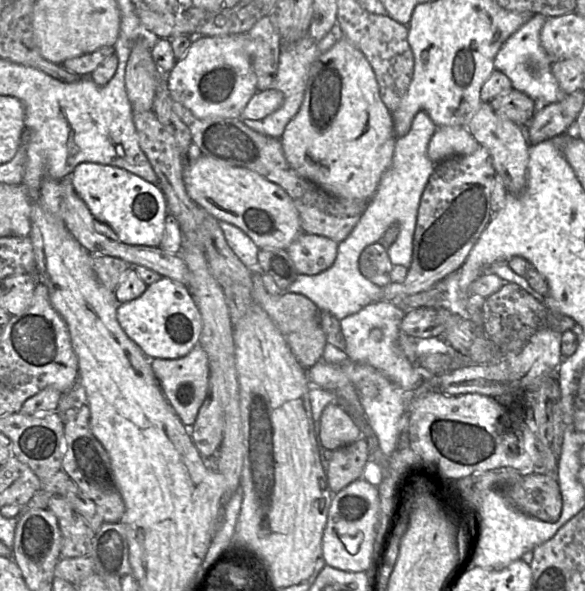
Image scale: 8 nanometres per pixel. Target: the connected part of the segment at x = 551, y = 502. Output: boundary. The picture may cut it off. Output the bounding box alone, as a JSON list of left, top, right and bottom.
[494,470,562,522]

